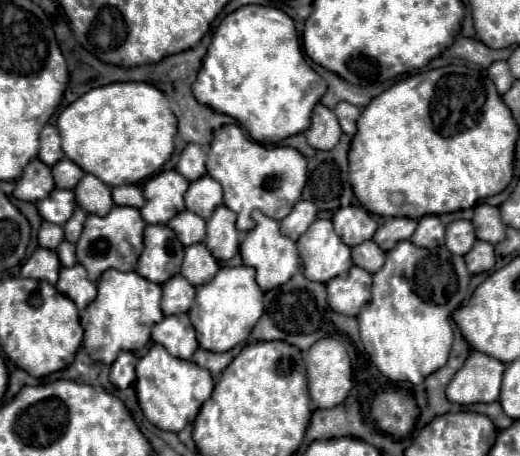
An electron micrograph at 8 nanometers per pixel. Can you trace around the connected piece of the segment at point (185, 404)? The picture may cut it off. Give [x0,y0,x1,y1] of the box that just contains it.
[137,345,213,433]

